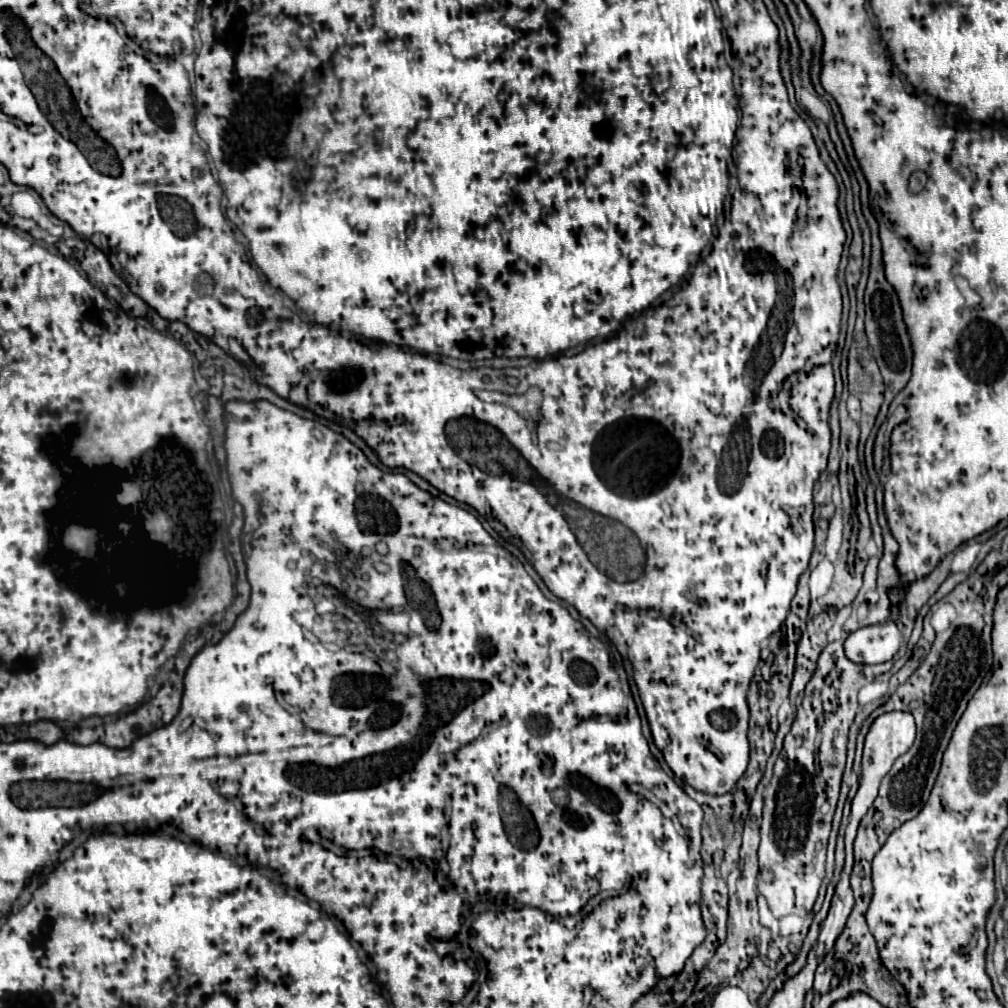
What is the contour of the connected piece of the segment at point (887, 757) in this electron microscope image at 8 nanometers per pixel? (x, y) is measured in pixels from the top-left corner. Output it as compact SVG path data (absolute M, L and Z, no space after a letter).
M890 711L890 713L884 713L872 721L872 725L866 733L860 787L852 799L852 809L868 809L874 803L874 799L878 795L876 777L884 777L890 771L894 761L910 749L912 739L914 739L914 717L908 711Z

